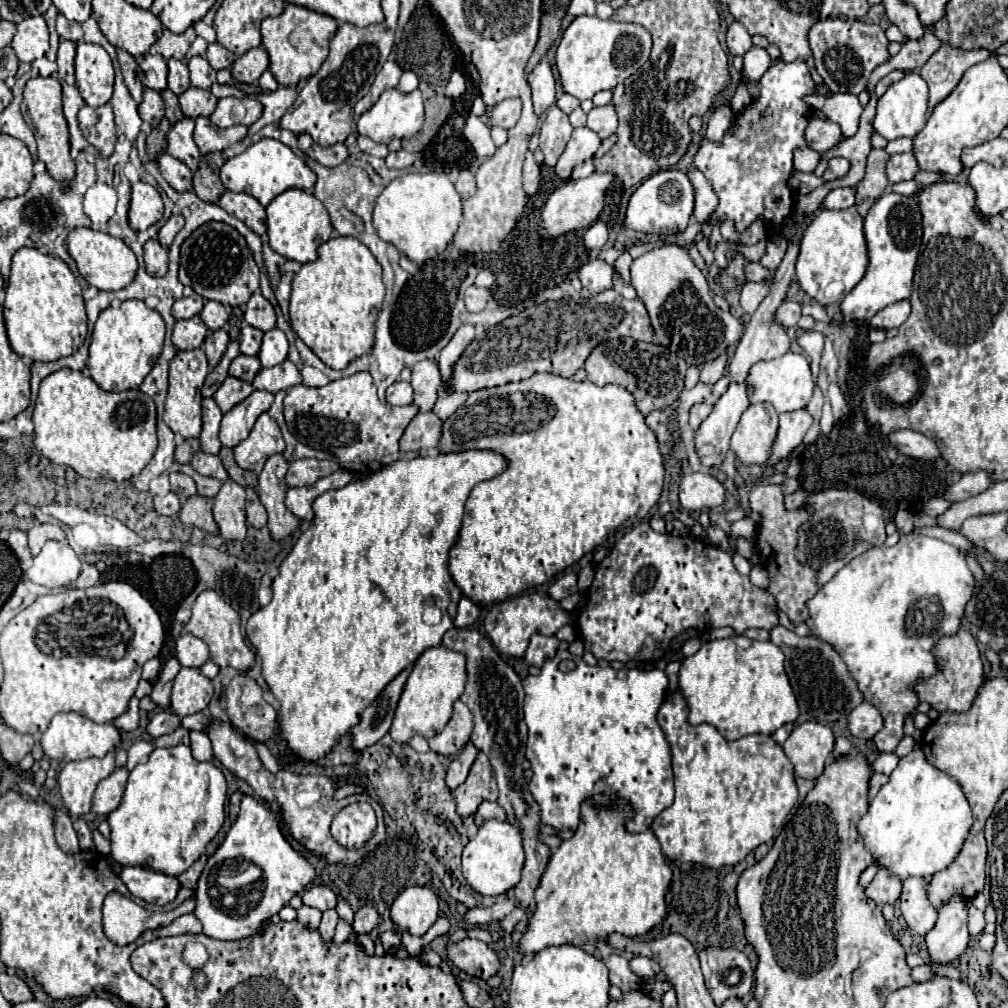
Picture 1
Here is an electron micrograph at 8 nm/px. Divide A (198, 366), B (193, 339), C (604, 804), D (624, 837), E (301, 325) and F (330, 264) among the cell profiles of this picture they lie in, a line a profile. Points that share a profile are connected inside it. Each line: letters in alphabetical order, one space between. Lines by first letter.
A
B
C D
E F

